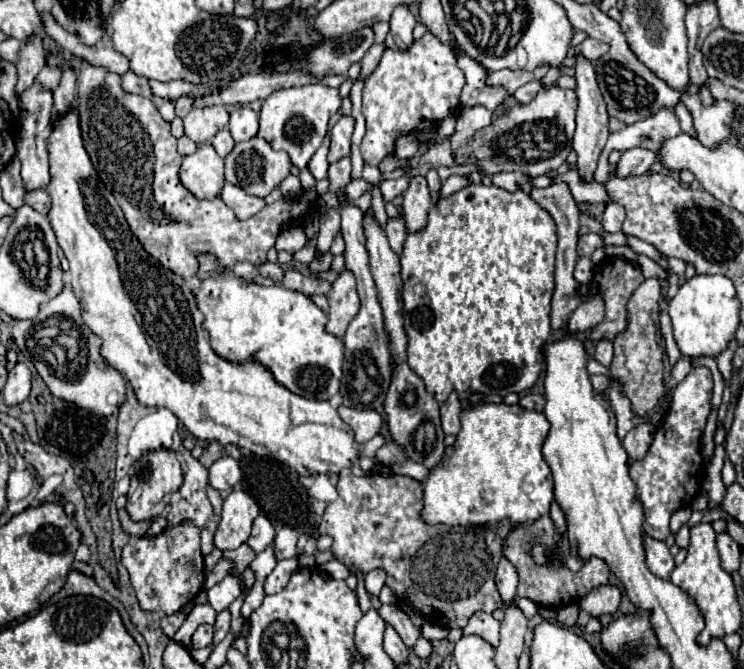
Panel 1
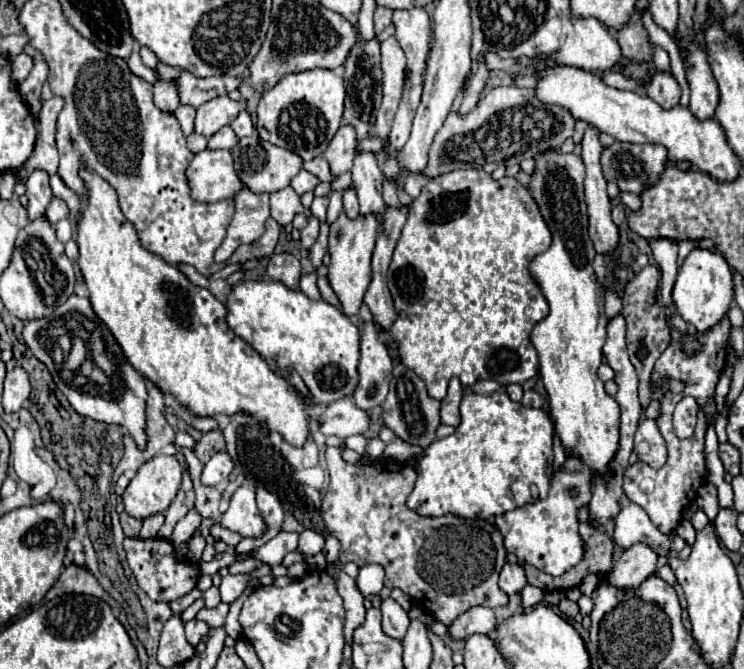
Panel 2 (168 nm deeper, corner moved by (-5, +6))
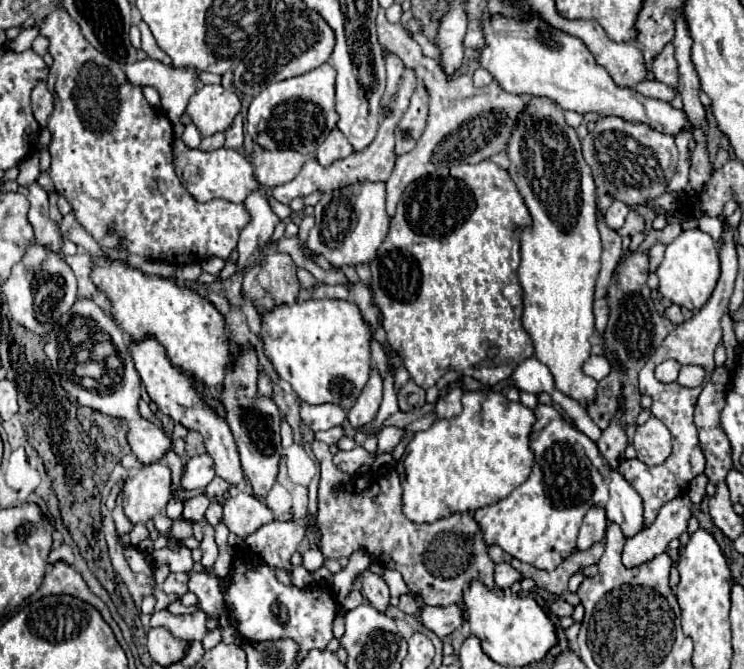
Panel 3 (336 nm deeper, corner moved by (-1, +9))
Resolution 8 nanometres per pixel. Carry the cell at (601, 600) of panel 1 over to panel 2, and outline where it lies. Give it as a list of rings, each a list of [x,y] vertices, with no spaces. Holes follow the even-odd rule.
[[[633,544],[623,552],[623,556],[613,564],[611,584],[617,588],[637,588],[647,576],[651,576],[657,568],[657,550],[645,544]]]

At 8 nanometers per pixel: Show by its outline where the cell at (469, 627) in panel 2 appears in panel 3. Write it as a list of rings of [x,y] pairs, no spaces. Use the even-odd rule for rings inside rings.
[[[461,605],[449,607],[423,607],[421,609],[421,623],[431,629],[437,637],[447,637],[455,629],[467,623],[467,613]]]

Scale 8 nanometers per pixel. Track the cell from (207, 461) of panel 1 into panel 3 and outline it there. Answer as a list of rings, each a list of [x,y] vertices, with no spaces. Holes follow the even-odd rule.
[[[189,431],[189,435],[185,437],[185,443],[187,443],[187,455],[189,457],[195,457],[195,455],[203,455],[205,453],[205,445],[203,445],[203,439],[197,431]]]

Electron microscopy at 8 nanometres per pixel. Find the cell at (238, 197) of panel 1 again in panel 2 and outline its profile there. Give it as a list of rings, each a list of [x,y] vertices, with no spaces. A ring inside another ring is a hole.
[[[243,188],[235,194],[235,216],[227,228],[227,238],[215,252],[215,260],[227,260],[233,250],[241,244],[251,244],[265,232],[265,222],[269,220],[269,194],[253,194]]]

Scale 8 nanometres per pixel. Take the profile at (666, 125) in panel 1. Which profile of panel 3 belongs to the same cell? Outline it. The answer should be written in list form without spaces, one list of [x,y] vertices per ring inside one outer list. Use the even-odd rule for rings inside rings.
[[[669,43],[653,61],[651,73],[657,81],[665,83],[667,87],[677,87],[677,61],[673,55],[673,45]]]

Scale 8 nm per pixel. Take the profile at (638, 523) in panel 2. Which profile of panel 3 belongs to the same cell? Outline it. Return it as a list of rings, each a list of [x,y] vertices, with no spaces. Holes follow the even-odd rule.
[[[537,405],[535,407],[535,425],[531,431],[531,447],[535,453],[535,463],[529,479],[517,487],[509,497],[497,501],[495,505],[487,505],[483,509],[475,511],[475,519],[485,535],[485,543],[497,545],[509,553],[511,557],[529,563],[537,569],[555,569],[559,567],[575,549],[577,543],[577,531],[581,527],[581,519],[585,511],[591,505],[601,505],[607,511],[607,519],[617,523],[623,531],[625,537],[633,537],[643,529],[643,507],[641,507],[641,497],[617,471],[609,471],[609,467],[601,461],[595,443],[585,437],[573,423],[565,421],[563,415],[553,409],[551,405]]]

